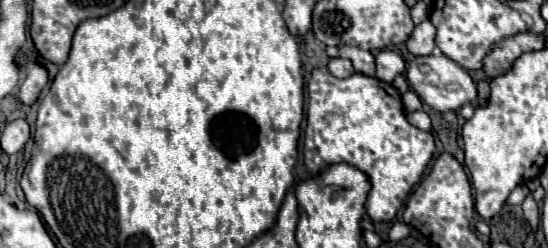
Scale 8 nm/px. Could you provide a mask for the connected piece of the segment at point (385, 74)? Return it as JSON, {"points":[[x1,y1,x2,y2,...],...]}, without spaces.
{"points":[[389,49,379,51,375,53,375,61,377,61,377,79,385,83,393,83,393,79,405,71,405,61,395,51]]}

